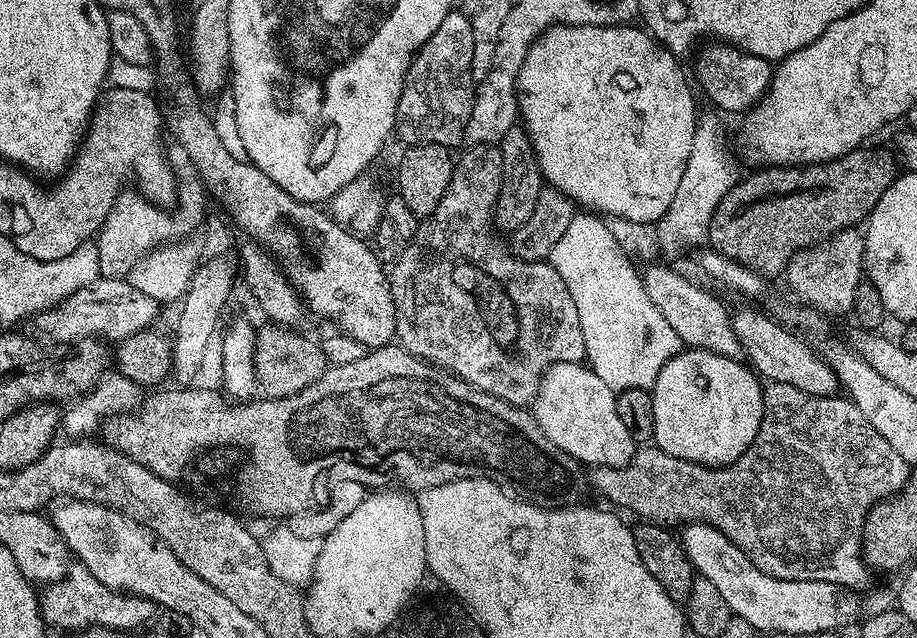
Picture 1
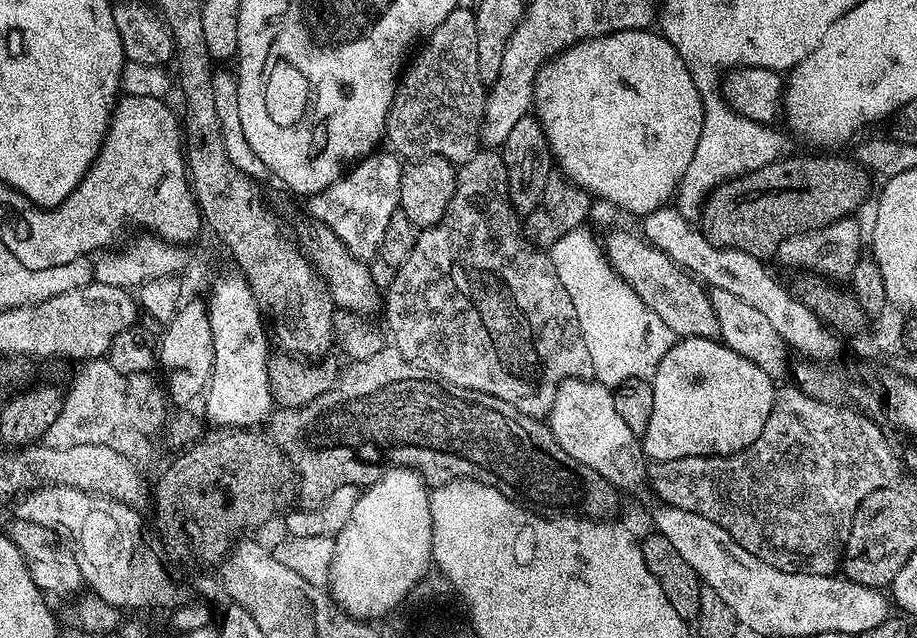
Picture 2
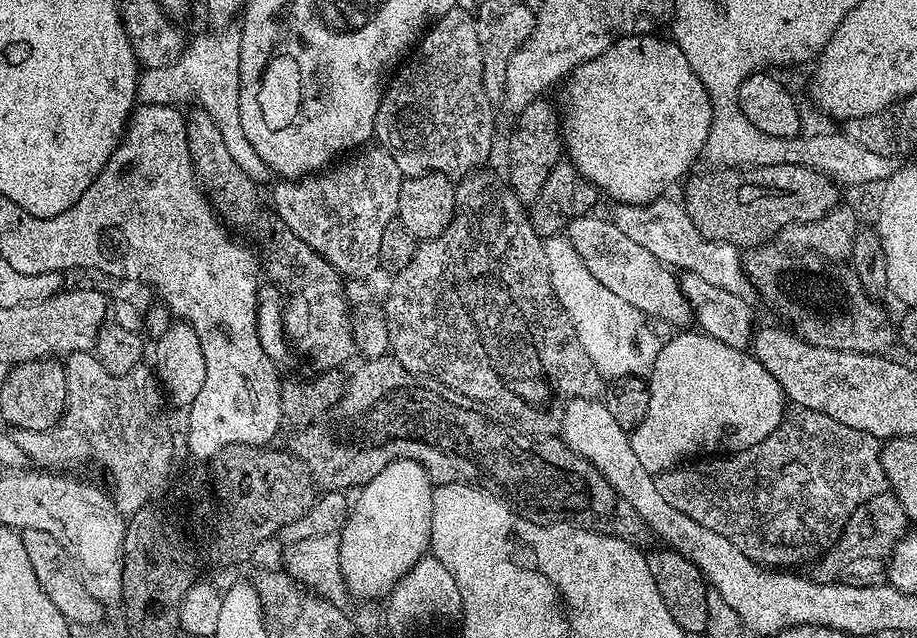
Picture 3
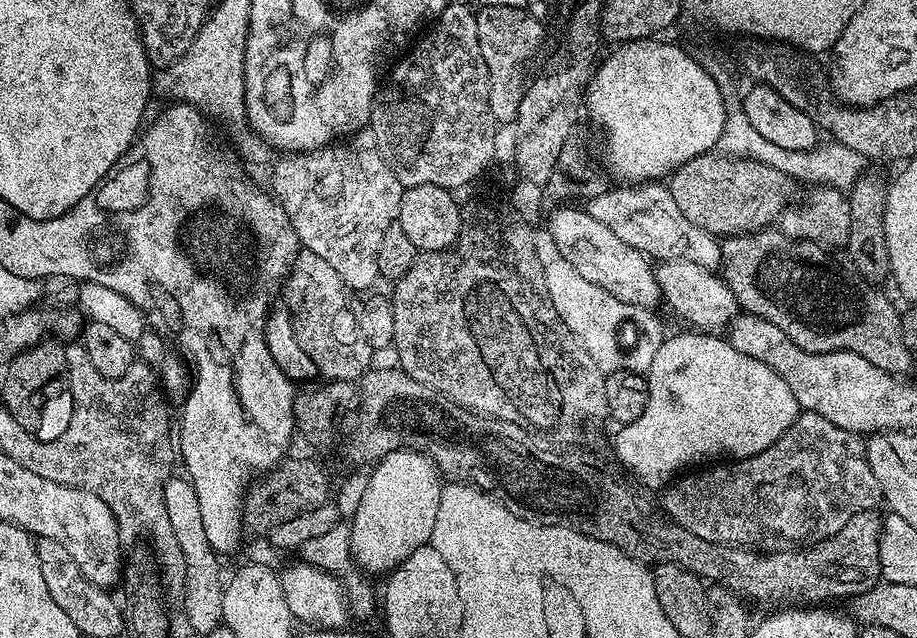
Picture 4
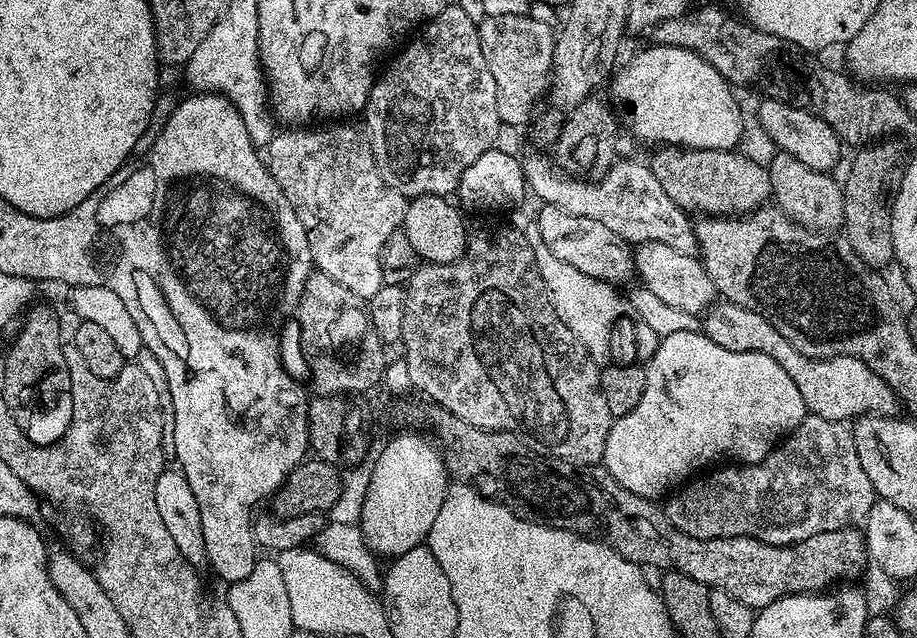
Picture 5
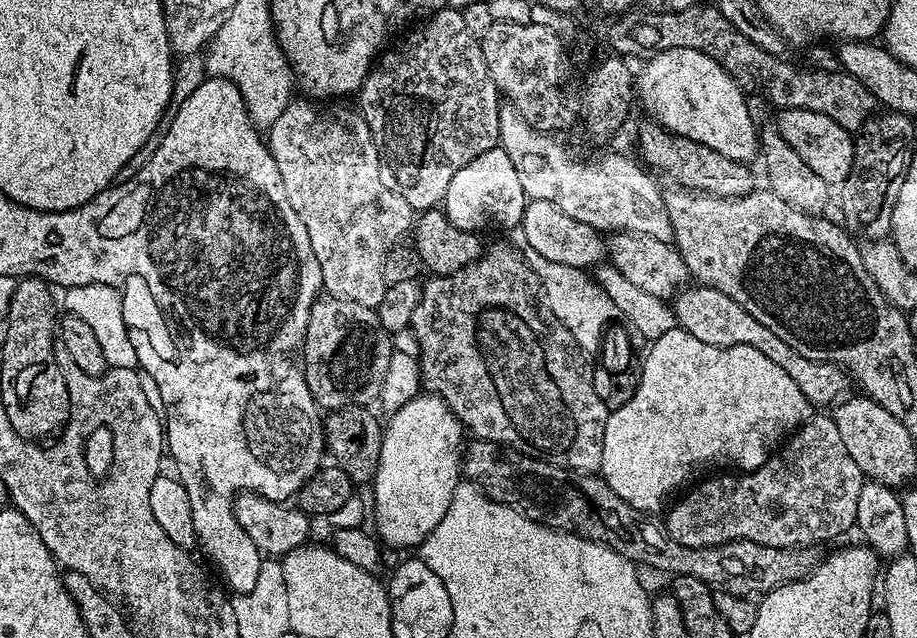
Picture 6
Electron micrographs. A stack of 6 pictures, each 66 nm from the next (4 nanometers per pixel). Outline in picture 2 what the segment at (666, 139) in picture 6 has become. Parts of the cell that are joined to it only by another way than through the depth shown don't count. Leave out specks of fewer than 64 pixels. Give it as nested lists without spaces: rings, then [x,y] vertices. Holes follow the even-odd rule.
[[[797,154],[785,155],[784,159],[776,160],[773,164],[762,166],[758,170],[754,170],[750,174],[741,176],[739,180],[728,180],[724,184],[719,184],[717,188],[712,189],[708,194],[708,199],[704,201],[702,209],[702,231],[704,237],[709,242],[715,244],[717,248],[737,248],[751,256],[759,256],[761,258],[775,257],[777,255],[779,246],[787,236],[799,236],[801,232],[813,232],[815,228],[824,228],[830,222],[838,222],[839,220],[849,219],[860,208],[860,203],[864,200],[864,195],[868,192],[869,173],[861,168],[859,163],[853,162],[851,159],[842,160],[836,154],[820,154],[824,156],[796,156]]]

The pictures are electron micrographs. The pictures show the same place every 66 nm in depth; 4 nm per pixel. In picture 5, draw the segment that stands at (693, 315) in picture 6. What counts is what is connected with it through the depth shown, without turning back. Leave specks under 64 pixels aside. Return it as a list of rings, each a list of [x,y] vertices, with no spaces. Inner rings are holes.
[[[727,302],[713,303],[703,313],[702,331],[710,338],[710,342],[718,342],[718,346],[726,346],[726,350],[761,352],[774,358],[774,362],[778,362],[778,366],[790,374],[794,386],[798,386],[802,394],[805,409],[813,416],[852,422],[869,414],[897,415],[898,397],[895,390],[882,378],[878,378],[864,362],[849,356],[831,356],[820,360],[816,356],[802,354],[794,350],[794,346],[790,346],[790,342],[786,342],[786,338],[782,338],[782,334],[778,334],[778,330],[774,330],[774,326],[770,326],[770,322],[766,322],[766,318],[754,310]]]

